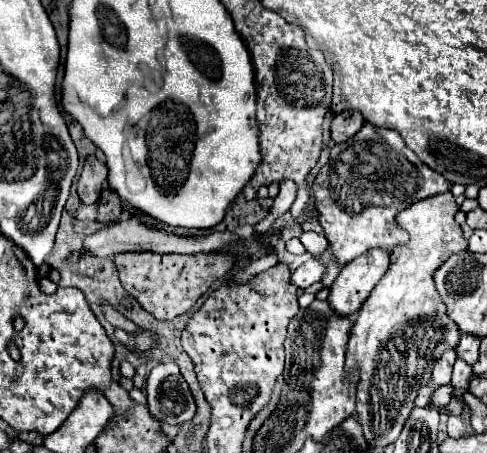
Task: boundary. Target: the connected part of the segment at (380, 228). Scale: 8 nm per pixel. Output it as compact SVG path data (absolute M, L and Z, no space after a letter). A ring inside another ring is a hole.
M364 124L362 130L342 144L334 144L330 162L324 164L312 184L320 224L340 264L348 264L368 248L388 248L408 242L408 234L394 224L394 216L424 196L450 190L450 182L420 162L406 148L402 136L390 128Z

